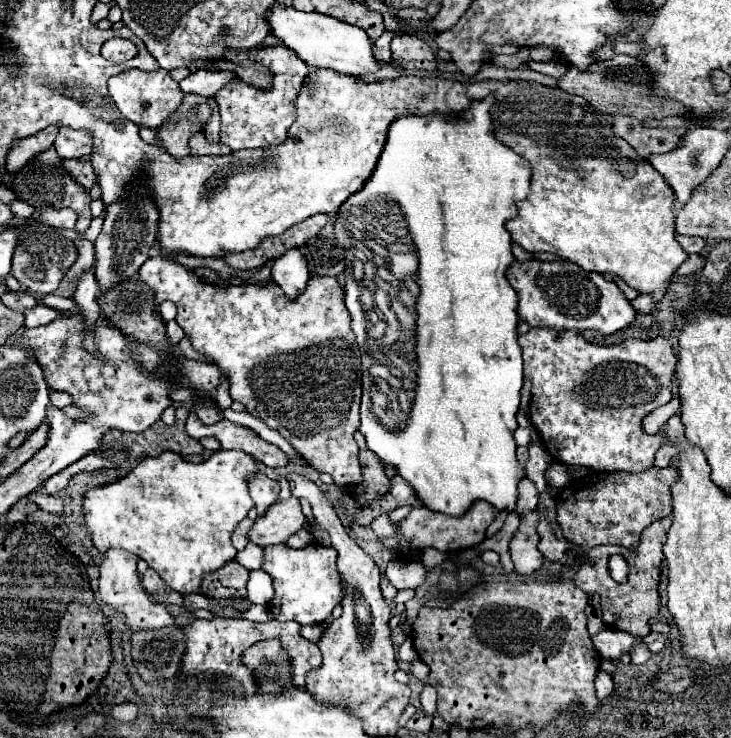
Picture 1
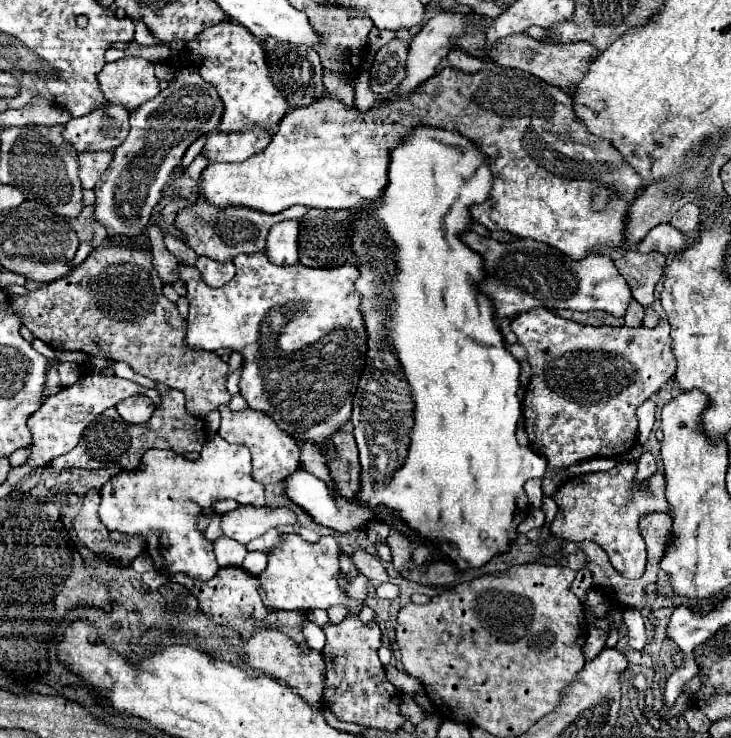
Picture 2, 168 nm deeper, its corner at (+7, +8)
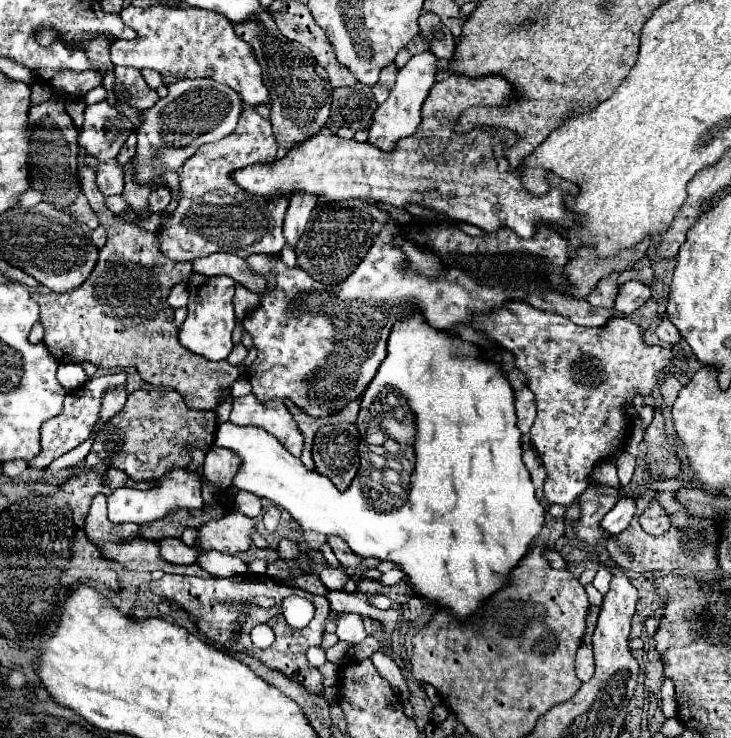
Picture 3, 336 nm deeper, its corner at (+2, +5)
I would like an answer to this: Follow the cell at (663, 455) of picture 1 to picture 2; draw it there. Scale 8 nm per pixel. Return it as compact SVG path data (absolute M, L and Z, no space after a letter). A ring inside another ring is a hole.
M644 452L642 458L638 460L638 474L636 474L636 482L642 484L644 480L648 480L652 474L656 472L656 460L652 456L652 452Z

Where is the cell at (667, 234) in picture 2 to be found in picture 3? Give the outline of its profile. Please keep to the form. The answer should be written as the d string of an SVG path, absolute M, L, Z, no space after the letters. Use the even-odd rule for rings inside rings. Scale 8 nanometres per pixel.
M647 257L641 259L633 269L621 273L618 277L617 284L621 287L622 285L625 285L627 281L631 281L631 279L639 279L639 281L643 281L645 285L649 285L647 281L651 281L651 263L649 263Z

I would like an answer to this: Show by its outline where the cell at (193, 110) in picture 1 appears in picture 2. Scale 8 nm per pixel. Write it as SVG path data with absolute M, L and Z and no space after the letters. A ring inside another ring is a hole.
M184 68L176 74L172 84L162 90L156 98L144 102L140 108L130 112L130 134L128 138L114 150L112 164L108 170L100 176L98 184L94 186L96 192L96 206L94 206L94 220L98 220L108 232L114 228L118 232L126 232L130 226L130 232L146 232L148 220L152 216L154 206L160 202L164 188L170 184L172 170L180 164L186 148L202 134L216 130L218 120L222 116L222 102L216 94L216 90L202 80L198 70Z

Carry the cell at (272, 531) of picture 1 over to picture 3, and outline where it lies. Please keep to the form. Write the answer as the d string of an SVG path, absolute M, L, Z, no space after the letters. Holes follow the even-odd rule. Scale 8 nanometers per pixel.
M233 511L221 519L211 519L197 529L195 547L199 553L221 551L221 553L241 553L251 545L251 531L255 531L255 521Z

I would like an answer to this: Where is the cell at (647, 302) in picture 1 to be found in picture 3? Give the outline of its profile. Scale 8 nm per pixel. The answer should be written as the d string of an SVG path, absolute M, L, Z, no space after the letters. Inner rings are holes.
M661 319L657 327L661 327L661 339L665 339L665 341L669 341L669 343L673 343L673 345L677 345L677 343L681 341L679 331L675 329L675 325L673 325L669 319Z

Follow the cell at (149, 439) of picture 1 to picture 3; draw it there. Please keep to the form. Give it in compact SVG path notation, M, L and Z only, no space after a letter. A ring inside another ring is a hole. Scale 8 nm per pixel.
M135 391L129 395L125 409L121 409L107 425L101 433L97 433L95 441L93 441L93 449L89 451L89 455L85 457L85 463L89 467L95 467L97 463L105 463L105 465L113 465L121 471L125 471L133 481L151 481L151 479L161 479L167 471L179 467L185 469L191 461L189 457L189 449L187 447L195 447L201 451L209 451L213 445L213 437L217 431L217 415L215 411L197 411L187 407L185 399L181 393L177 391Z

